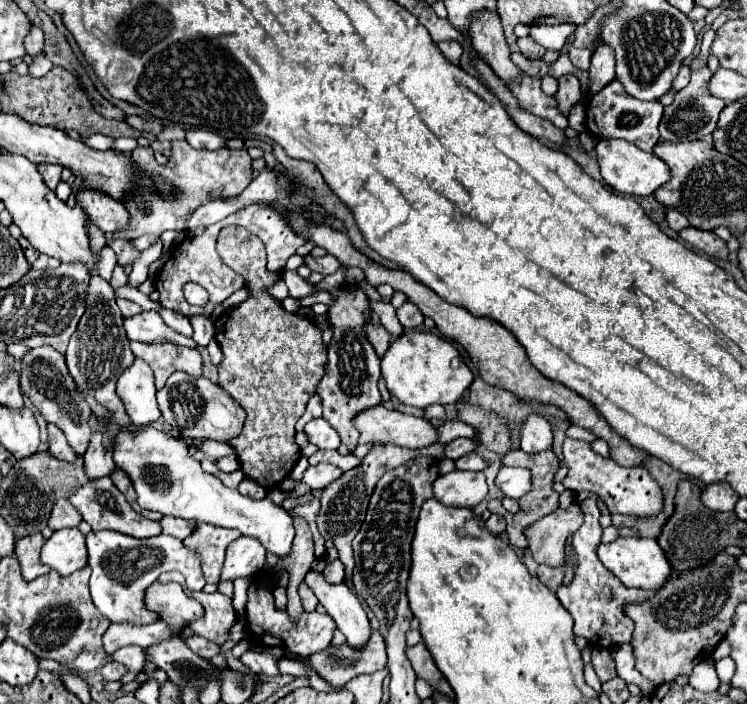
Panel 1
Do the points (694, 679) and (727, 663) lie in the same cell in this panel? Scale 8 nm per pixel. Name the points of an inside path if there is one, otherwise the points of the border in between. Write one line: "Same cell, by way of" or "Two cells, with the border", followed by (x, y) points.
Two cells, with the border (713, 662), (714, 667), (717, 670), (717, 674), (719, 675), (719, 680), (721, 680), (721, 683)

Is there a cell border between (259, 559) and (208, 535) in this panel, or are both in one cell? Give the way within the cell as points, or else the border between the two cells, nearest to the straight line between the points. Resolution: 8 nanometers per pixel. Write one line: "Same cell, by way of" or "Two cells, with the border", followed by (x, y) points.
Two cells, with the border (220, 583), (222, 563), (226, 549), (233, 540), (242, 535)

